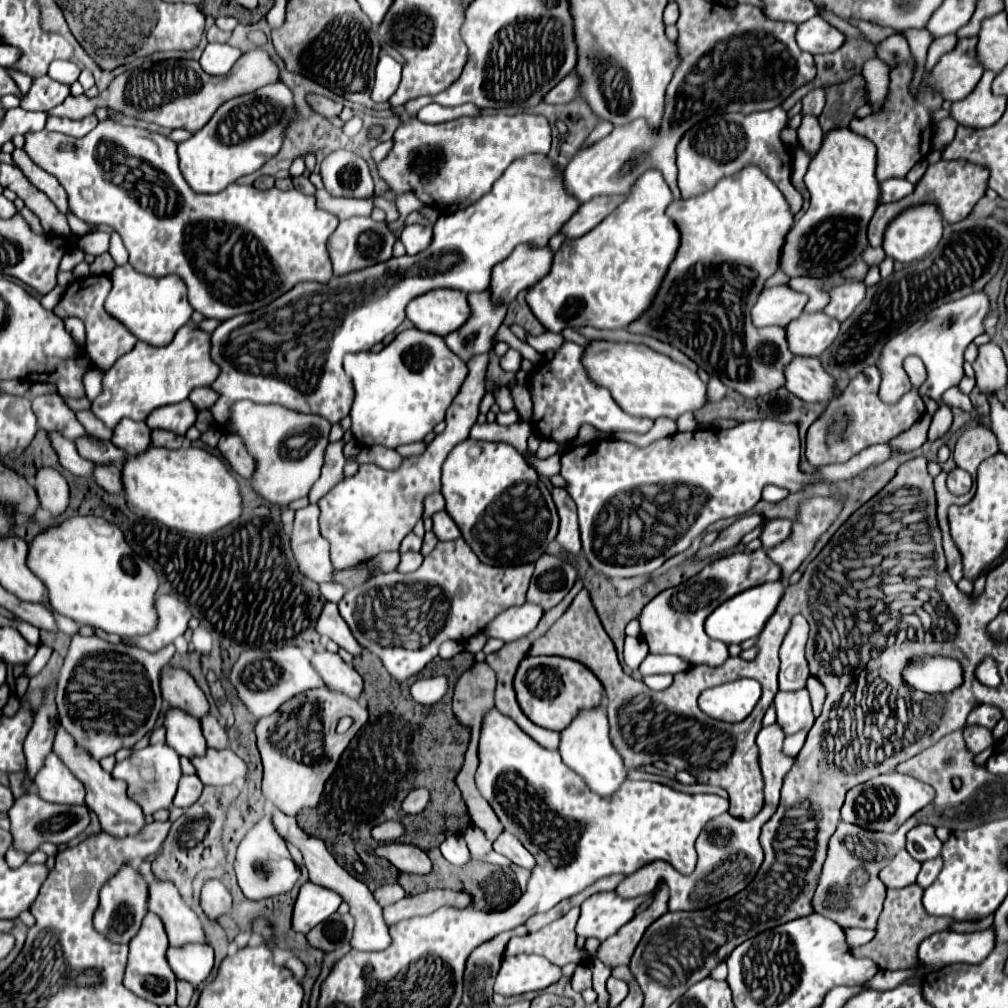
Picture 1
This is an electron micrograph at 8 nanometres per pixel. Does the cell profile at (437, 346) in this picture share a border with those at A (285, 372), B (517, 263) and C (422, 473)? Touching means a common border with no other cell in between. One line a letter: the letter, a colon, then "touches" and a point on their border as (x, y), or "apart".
A: touches (348, 376)
B: apart
C: touches (458, 391)

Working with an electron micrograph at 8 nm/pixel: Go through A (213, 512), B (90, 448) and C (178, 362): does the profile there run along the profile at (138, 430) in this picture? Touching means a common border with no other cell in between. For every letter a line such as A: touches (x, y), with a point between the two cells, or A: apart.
A: touches (139, 453)
B: touches (119, 448)
C: touches (130, 419)

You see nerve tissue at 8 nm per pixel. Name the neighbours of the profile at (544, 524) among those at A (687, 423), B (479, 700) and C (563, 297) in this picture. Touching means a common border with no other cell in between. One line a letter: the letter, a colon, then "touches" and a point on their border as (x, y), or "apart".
A: apart
B: apart
C: apart

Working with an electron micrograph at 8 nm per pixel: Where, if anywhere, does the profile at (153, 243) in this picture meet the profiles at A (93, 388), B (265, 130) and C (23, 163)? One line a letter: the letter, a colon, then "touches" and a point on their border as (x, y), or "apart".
A: apart
B: touches (189, 185)
C: touches (48, 173)

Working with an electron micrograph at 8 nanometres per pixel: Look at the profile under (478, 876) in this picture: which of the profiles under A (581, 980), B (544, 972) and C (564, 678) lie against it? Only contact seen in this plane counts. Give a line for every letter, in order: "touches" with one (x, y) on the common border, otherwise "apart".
A: apart
B: apart
C: apart

